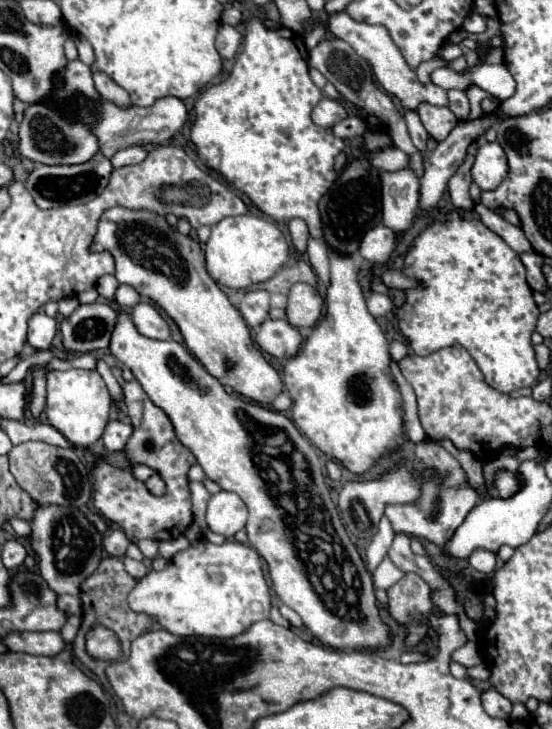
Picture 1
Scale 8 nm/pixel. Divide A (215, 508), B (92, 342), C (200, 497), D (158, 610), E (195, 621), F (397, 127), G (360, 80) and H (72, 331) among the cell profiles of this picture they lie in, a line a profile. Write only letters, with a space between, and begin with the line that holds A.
A
B H
C
D E
F G

